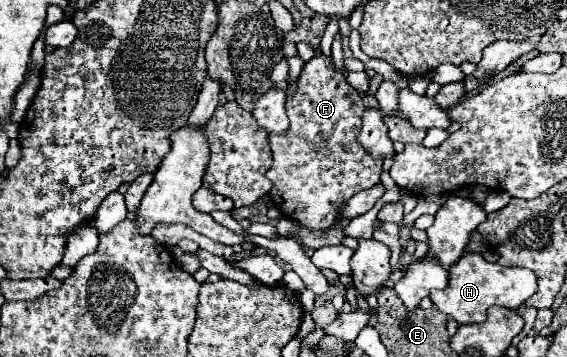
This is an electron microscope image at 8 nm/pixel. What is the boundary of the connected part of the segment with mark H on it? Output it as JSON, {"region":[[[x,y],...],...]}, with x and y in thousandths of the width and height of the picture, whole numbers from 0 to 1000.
{"region":[[[820,711],[810,723],[806,739],[795,745],[792,801],[785,812],[764,812],[760,840],[764,852],[810,908],[834,908],[852,902],[855,874],[862,857],[891,857],[912,868],[947,818],[947,773],[926,751],[894,751],[884,739],[866,739],[852,728],[848,711]]]}

